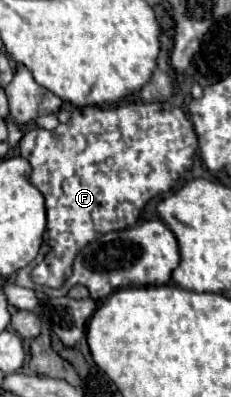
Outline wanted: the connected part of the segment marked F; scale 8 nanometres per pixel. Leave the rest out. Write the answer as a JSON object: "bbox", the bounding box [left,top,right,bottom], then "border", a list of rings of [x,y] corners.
{"bbox":[18,101,198,287],"border":[[[120,101],[112,107],[86,105],[76,107],[68,123],[56,129],[30,129],[18,143],[20,155],[32,165],[30,183],[46,199],[46,231],[44,243],[50,247],[46,261],[32,271],[32,281],[46,287],[62,287],[64,279],[72,275],[72,261],[84,245],[98,241],[104,233],[134,225],[144,205],[162,193],[168,193],[174,183],[193,165],[198,138],[190,119],[172,103],[134,103]]]}

